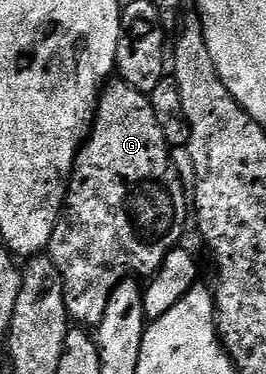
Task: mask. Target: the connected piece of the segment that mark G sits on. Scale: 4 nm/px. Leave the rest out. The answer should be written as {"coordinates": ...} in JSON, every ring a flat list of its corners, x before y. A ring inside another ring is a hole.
{"coordinates":[[118,77,112,78,104,86,99,97,99,107,95,110,95,122,91,125,90,135,87,136,83,146,79,148,79,156,75,159,75,168,71,170,71,178,67,185,67,197,57,225,53,229,53,237,49,244,49,254,53,265,57,265,57,269,63,278,63,292,65,293,67,314,76,324,88,329,94,328,101,321,101,317,105,317,105,309,109,305,109,297,113,293,113,289,117,289,117,285,121,280,128,277,140,277,139,275,147,275,146,277,154,276,155,272,159,270,159,266,165,261,167,254,176,250,182,244,179,242,182,241,183,230,187,227,187,215,189,219,189,191,183,187,182,177,171,160,172,148,169,144,167,145,167,135,163,132,162,125,159,124,159,115,155,112,155,107,151,102,152,100,148,96,142,95,133,85,129,85,125,80]]}

